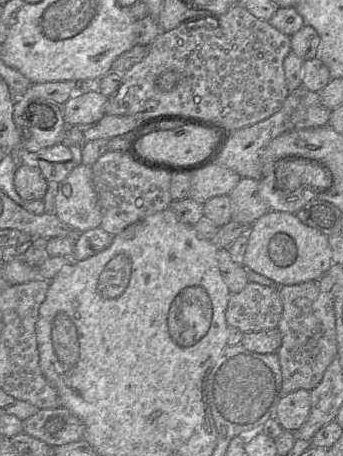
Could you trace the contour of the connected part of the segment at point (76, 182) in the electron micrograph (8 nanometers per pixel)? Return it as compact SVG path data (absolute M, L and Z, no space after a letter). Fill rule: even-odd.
M77 165L59 183L54 213L80 233L100 227L102 211L93 185L92 167Z

